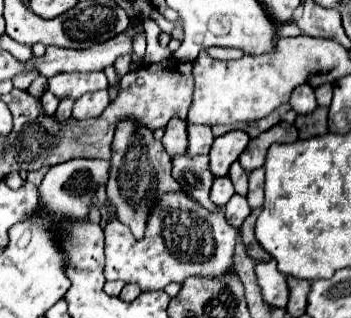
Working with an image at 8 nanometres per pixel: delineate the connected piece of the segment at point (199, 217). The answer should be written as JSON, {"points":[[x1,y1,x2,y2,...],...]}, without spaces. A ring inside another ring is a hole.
{"points":[[171,193,169,197,163,197,155,209,153,217,149,217,149,229,145,231,145,237,137,241,131,231,119,223,111,215,111,223,105,225,105,279,107,281,123,281,123,283,137,283,141,291,157,291,163,289,171,281,185,281,187,277,207,277,207,279,221,279,229,273,235,273,235,237,237,231,227,225,223,211,207,211,205,207,197,205,187,195]]}

